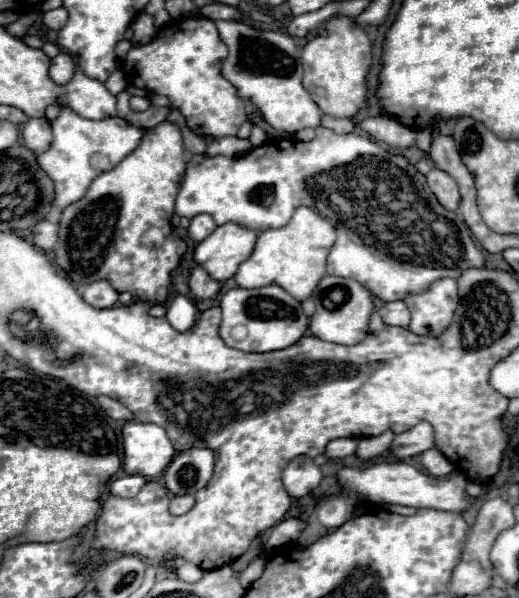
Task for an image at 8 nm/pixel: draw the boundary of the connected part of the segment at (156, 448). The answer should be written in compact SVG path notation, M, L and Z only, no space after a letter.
M127 421L123 425L123 449L125 473L143 477L163 473L175 455L163 427L139 421Z

